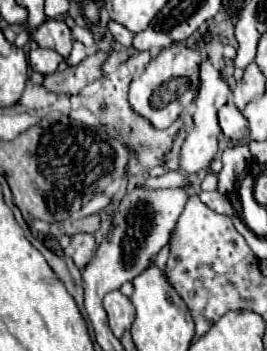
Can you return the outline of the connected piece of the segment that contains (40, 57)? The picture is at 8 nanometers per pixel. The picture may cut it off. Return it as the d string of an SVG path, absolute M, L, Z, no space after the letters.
M35 48L29 52L29 64L35 72L41 74L53 74L57 70L57 66L63 62L63 56L57 54L55 50L49 48Z

